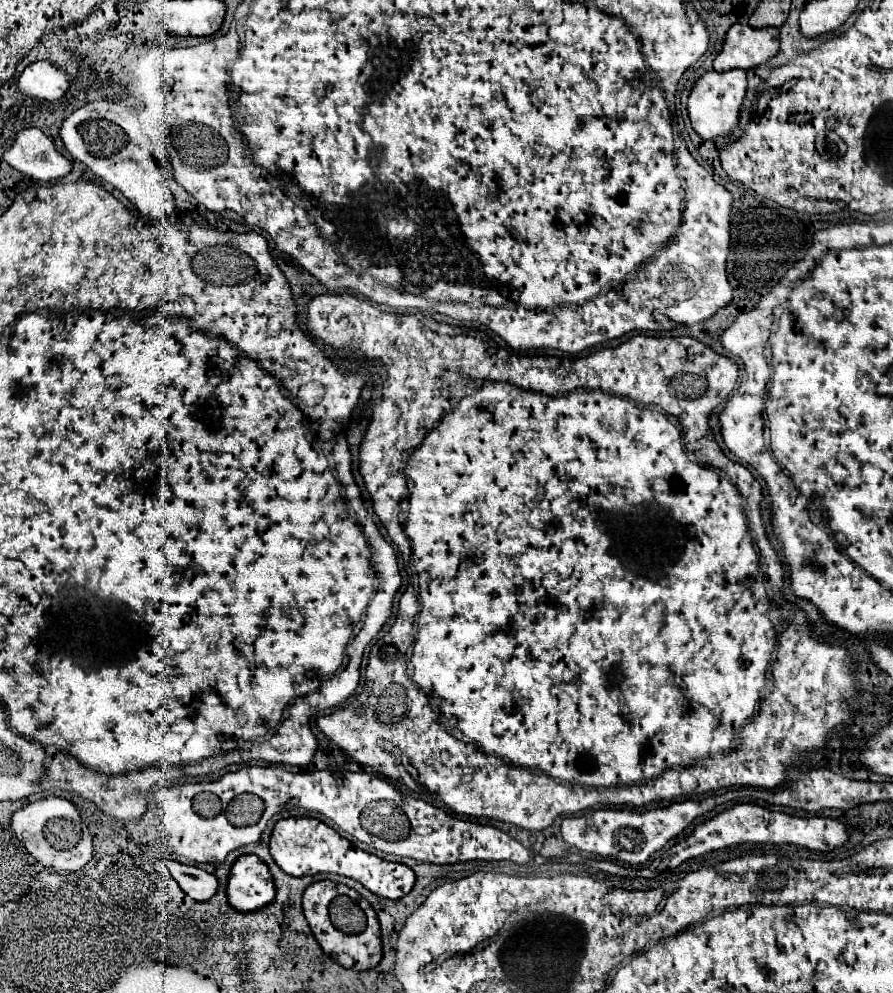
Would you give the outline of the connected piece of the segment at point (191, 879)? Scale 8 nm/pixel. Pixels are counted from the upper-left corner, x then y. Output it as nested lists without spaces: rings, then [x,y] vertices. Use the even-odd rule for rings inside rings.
[[[165,861],[165,869],[179,883],[179,887],[195,901],[209,901],[217,893],[217,887],[219,887],[217,877],[195,865]]]

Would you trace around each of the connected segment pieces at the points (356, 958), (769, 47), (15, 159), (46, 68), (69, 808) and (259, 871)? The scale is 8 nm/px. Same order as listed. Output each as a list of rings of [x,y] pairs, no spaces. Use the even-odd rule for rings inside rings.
[[[329,879],[325,881],[317,881],[313,885],[309,885],[303,893],[303,911],[305,911],[305,917],[311,925],[311,931],[315,935],[315,939],[319,941],[321,949],[323,951],[335,951],[335,959],[341,967],[347,967],[347,969],[355,969],[355,971],[367,971],[367,969],[373,969],[379,961],[381,961],[381,937],[379,937],[379,921],[377,921],[377,915],[373,909],[369,909],[369,905],[365,907],[367,911],[367,925],[365,925],[365,931],[359,933],[359,935],[345,935],[341,933],[339,929],[333,927],[331,919],[329,919],[329,903],[337,897],[337,895],[347,895],[351,897],[351,901],[359,901],[361,895],[353,889],[349,889],[347,885],[339,885],[339,883],[333,883]]]
[[[735,23],[727,35],[725,45],[719,57],[715,59],[713,69],[717,73],[733,69],[755,69],[761,63],[771,61],[779,53],[779,29],[751,29],[749,25]]]
[[[37,127],[17,133],[15,143],[5,151],[3,161],[13,169],[29,175],[33,181],[55,181],[69,175],[71,161],[67,161],[53,145],[53,141]]]
[[[49,61],[31,63],[17,79],[17,91],[41,101],[59,101],[69,89],[67,75]]]
[[[45,797],[25,805],[11,817],[11,827],[21,839],[25,849],[43,865],[59,871],[75,871],[89,863],[93,853],[93,841],[87,825],[73,803],[61,797]]]
[[[241,855],[229,875],[229,903],[241,911],[259,911],[275,899],[275,883],[263,861],[255,855]]]

